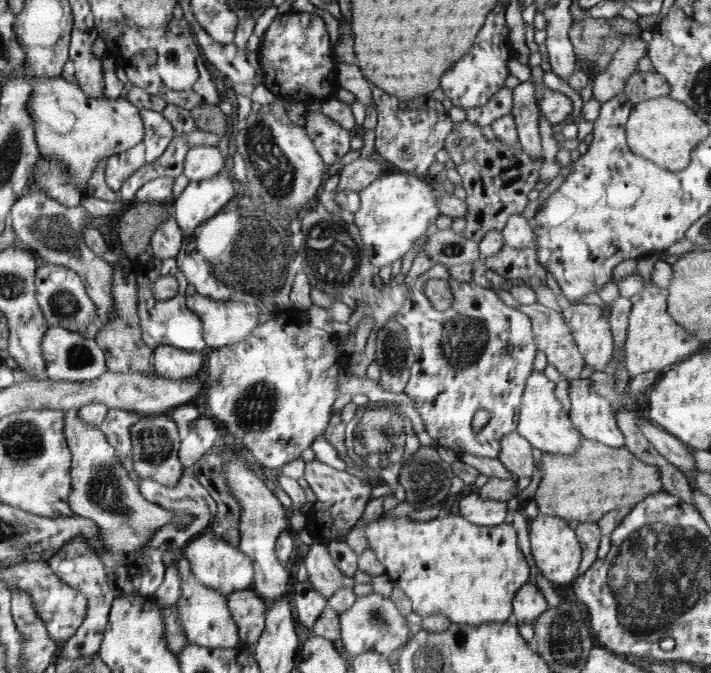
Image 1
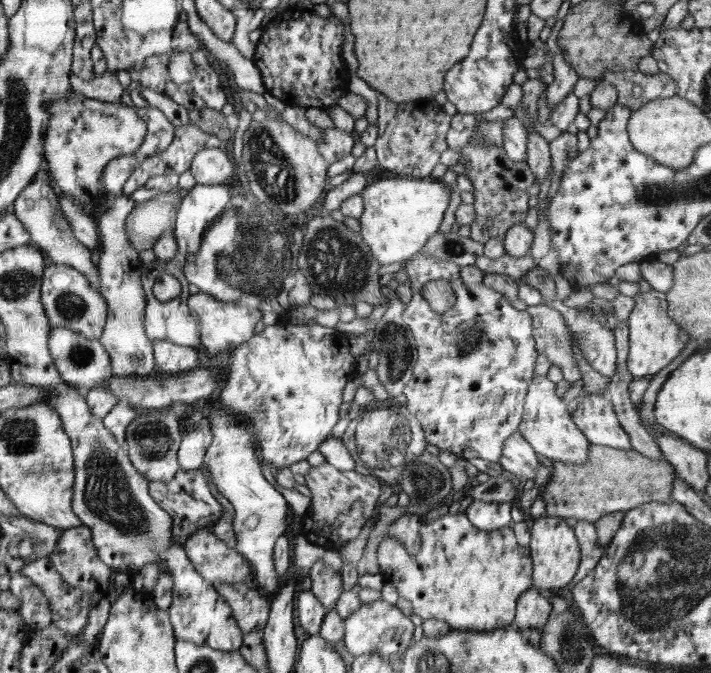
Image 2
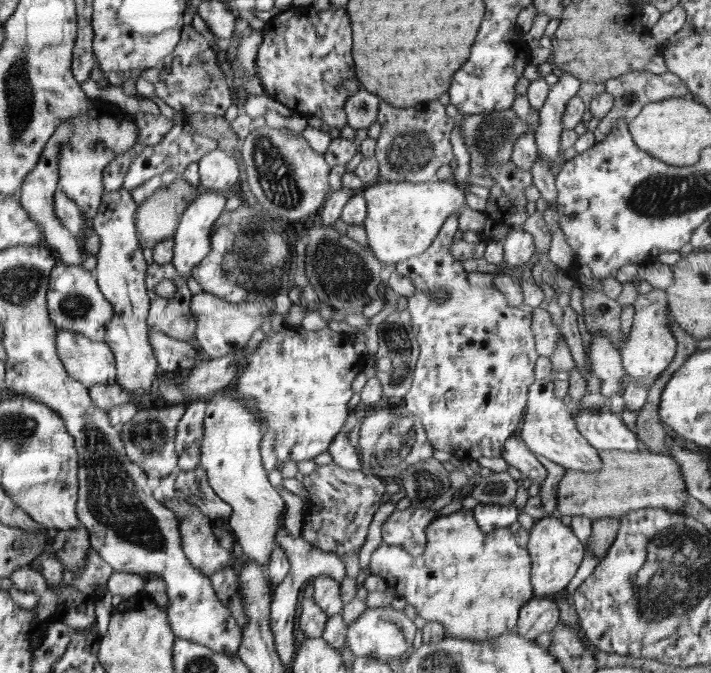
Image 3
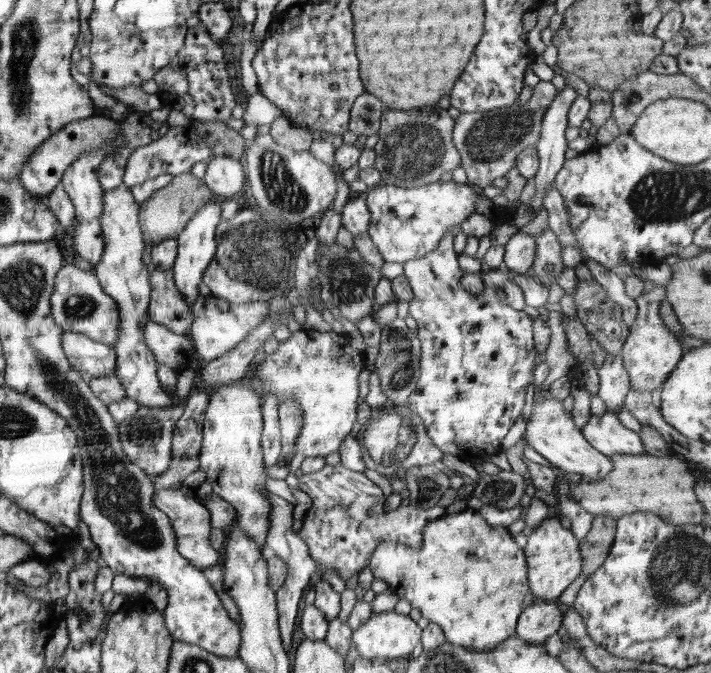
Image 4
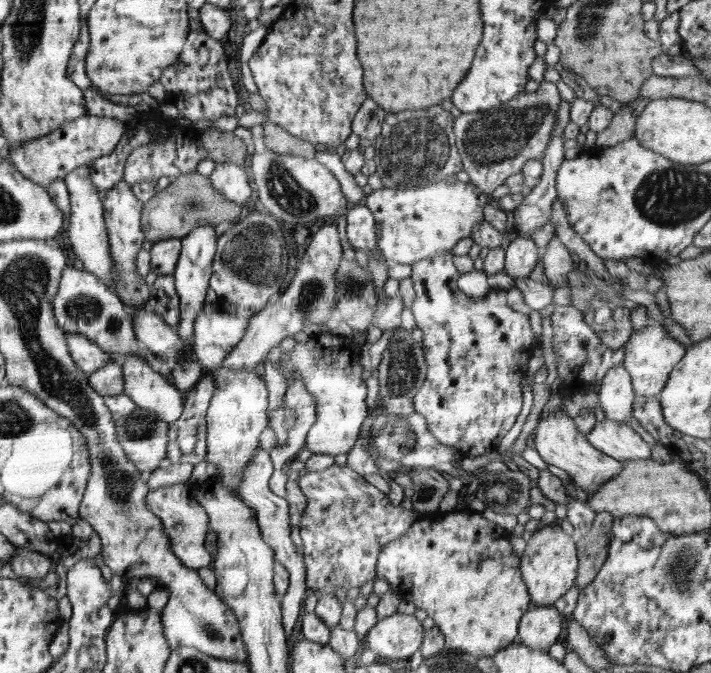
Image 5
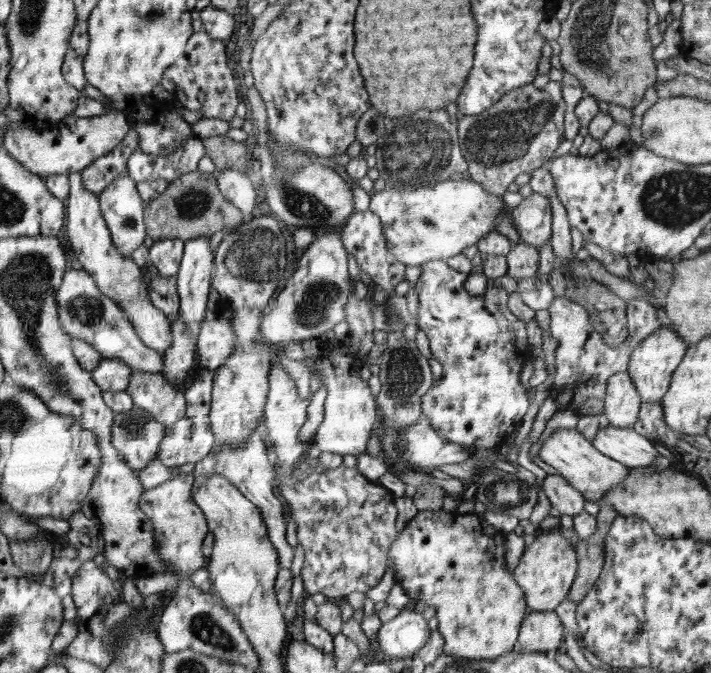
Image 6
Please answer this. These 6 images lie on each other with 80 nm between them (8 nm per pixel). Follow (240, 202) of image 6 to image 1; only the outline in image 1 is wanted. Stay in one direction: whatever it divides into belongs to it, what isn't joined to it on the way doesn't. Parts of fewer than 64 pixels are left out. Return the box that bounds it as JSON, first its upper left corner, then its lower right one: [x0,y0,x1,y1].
[183,146,230,182]

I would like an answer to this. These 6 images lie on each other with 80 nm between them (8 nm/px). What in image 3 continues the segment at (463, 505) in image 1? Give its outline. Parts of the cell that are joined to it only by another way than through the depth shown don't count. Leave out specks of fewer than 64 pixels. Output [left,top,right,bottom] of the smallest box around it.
[473,503,520,532]

